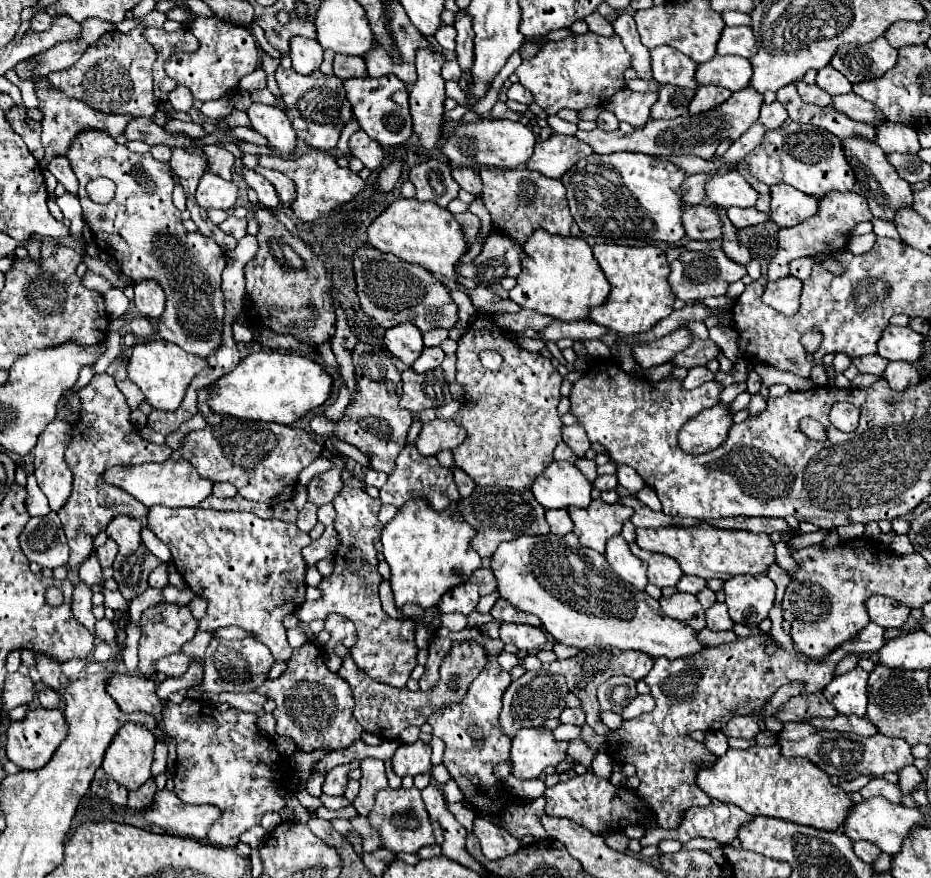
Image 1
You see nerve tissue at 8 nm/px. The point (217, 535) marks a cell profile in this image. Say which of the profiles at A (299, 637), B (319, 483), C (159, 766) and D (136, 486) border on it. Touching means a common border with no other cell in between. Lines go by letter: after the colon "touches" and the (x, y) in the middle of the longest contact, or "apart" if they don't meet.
A: touches (287, 640)
B: apart
C: apart
D: touches (173, 507)

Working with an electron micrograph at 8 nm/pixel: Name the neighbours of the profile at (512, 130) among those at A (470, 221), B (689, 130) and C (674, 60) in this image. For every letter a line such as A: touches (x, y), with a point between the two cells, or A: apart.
A: apart
B: apart
C: apart

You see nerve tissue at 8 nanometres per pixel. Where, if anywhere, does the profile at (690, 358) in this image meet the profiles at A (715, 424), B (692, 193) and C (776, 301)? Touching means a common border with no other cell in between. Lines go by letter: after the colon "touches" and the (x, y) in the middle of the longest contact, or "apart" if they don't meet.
A: apart
B: apart
C: apart

